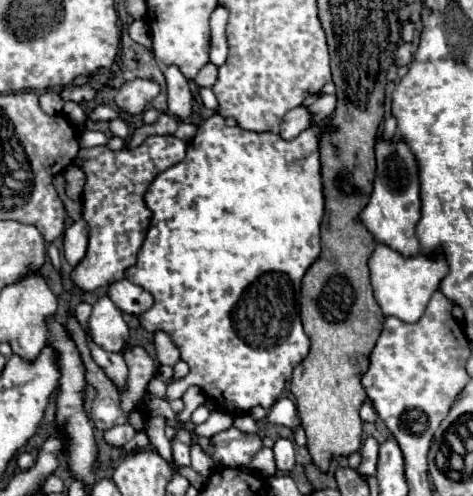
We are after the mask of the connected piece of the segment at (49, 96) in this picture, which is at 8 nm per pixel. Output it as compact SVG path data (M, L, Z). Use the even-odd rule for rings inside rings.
M44 92L40 96L40 108L46 114L60 114L62 112L62 98L58 96L58 92Z

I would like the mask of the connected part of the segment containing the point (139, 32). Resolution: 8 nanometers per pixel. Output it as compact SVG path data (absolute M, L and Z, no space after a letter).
M136 20L136 22L130 24L130 36L132 36L134 42L144 44L144 46L148 46L148 48L152 50L152 44L150 44L150 32L148 32L148 28L146 28L146 24L144 24L142 20Z

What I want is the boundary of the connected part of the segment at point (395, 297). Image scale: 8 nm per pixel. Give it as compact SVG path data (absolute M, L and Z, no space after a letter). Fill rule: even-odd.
M376 244L376 250L368 260L368 268L374 298L380 304L384 316L396 316L404 322L416 322L424 314L432 292L438 290L440 280L448 274L448 262L442 248L436 248L430 254L420 252L416 256L406 258L386 244Z

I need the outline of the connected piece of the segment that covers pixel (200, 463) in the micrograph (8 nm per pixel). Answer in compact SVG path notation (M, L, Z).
M196 444L196 449L191 449L191 467L198 474L208 478L215 470L215 464L212 458L204 452L199 444Z

